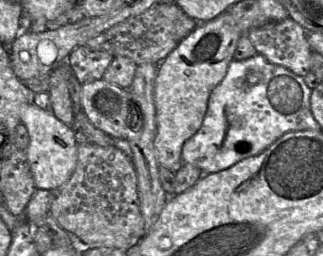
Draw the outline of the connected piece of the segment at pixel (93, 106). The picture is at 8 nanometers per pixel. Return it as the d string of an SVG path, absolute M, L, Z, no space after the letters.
M94 80L81 87L81 105L89 121L98 129L112 138L124 140L133 139L135 131L128 126L129 93L127 89L122 89L115 84L105 80Z

